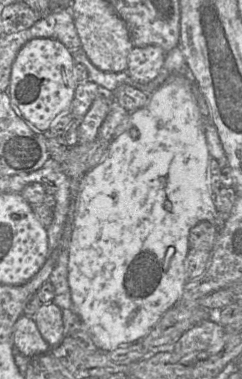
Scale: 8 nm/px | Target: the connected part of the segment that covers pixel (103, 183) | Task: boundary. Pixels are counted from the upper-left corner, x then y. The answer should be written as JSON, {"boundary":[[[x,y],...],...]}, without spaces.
{"boundary":[[[184,75],[172,76],[149,95],[145,106],[128,114],[118,128],[116,136],[110,142],[105,157],[80,179],[74,226],[68,247],[68,285],[73,309],[100,351],[107,353],[116,347],[141,341],[162,315],[178,303],[187,282],[185,261],[189,251],[188,235],[190,229],[201,221],[219,221],[219,214],[215,208],[214,198],[208,184],[207,169],[211,157],[208,151],[204,126],[205,119],[198,106],[196,87],[192,78]]]}

